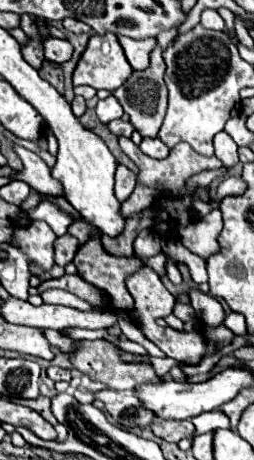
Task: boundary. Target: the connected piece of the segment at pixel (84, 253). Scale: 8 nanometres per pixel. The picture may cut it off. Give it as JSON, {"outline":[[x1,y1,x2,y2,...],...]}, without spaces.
{"outline":[[92,226,92,236,84,244,80,244,80,248,78,248,76,256,74,256,74,264,78,268,78,274,86,282,102,288,104,292,108,292,114,298,116,308,120,308,120,310,134,308,134,298,130,296,130,292,126,288,126,278,132,276,134,272,138,272,144,266,144,262,140,258,136,258,136,256,114,256,114,254,106,252,104,246,102,246,102,232,96,226]]}

